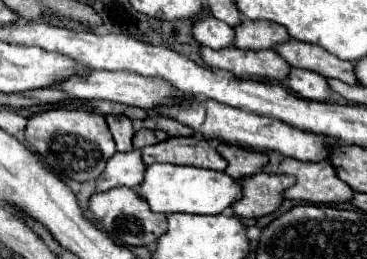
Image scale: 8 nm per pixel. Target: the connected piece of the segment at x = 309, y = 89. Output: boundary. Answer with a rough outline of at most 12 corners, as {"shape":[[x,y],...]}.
{"shape":[[292,69],[286,85],[308,101],[332,101],[328,79]]}

